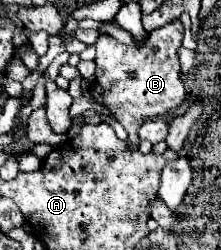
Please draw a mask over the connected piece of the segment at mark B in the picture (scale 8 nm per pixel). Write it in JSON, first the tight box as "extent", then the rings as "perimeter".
{"extent":[91,18,187,150],"perimeter":[[[179,18],[171,20],[169,24],[153,30],[149,34],[149,40],[145,42],[145,46],[141,48],[131,48],[127,44],[121,44],[117,42],[113,36],[99,36],[99,40],[95,42],[97,46],[97,58],[95,58],[95,64],[97,64],[97,70],[95,70],[95,80],[91,82],[91,96],[99,98],[97,102],[107,108],[109,112],[113,112],[113,116],[123,124],[123,128],[127,130],[129,134],[129,140],[127,140],[127,148],[129,150],[137,150],[139,148],[139,126],[145,122],[145,120],[151,120],[155,116],[163,116],[167,112],[171,112],[173,108],[179,108],[183,104],[183,100],[187,98],[187,90],[181,82],[181,70],[179,70],[179,54],[177,50],[181,48],[181,40],[183,40],[183,24]]]}

